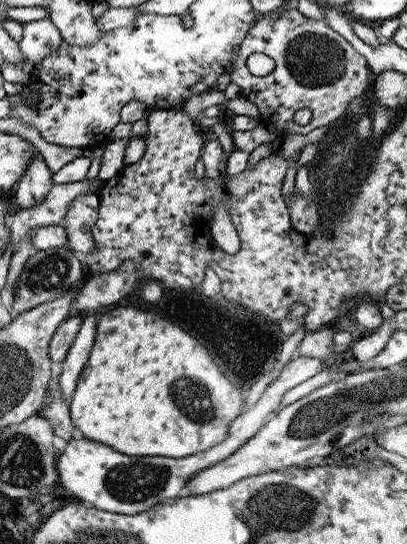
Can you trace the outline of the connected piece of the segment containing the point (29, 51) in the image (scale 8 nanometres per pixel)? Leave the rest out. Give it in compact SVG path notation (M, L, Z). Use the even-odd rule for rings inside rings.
M43 18L24 23L23 35L17 43L25 60L31 60L35 64L51 51L55 51L61 38L55 25L49 19Z

